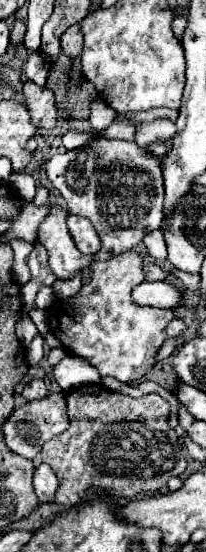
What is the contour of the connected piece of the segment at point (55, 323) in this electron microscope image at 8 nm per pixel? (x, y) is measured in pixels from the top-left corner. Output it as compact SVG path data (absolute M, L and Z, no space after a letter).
M125 251L93 267L89 285L73 303L55 301L47 311L49 327L63 343L67 353L87 359L101 377L115 377L123 383L141 379L151 367L153 357L163 345L163 329L173 319L171 309L139 307L131 301L131 289L143 281L143 259L137 251Z

